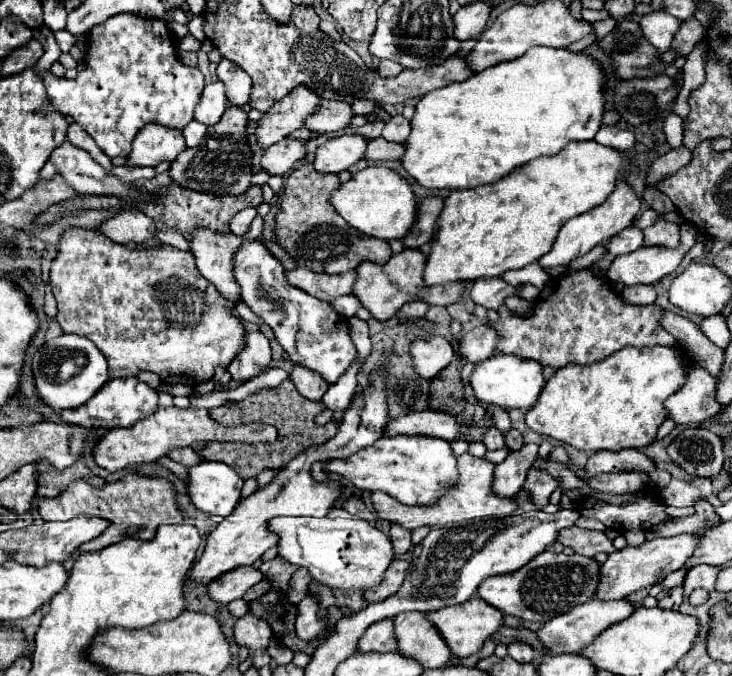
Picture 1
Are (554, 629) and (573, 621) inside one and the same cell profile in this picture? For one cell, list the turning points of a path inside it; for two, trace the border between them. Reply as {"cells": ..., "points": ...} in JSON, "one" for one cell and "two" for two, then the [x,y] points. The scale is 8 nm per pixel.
{"cells":"one","points":[[562,621]]}

